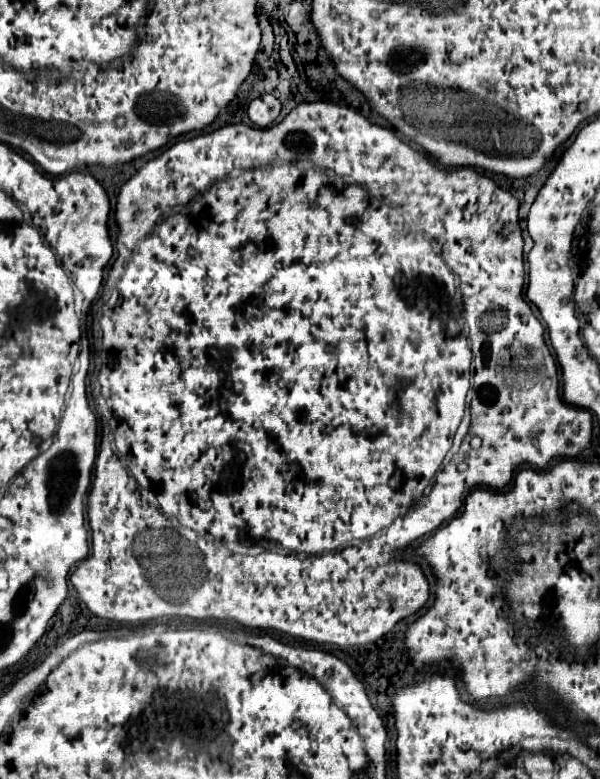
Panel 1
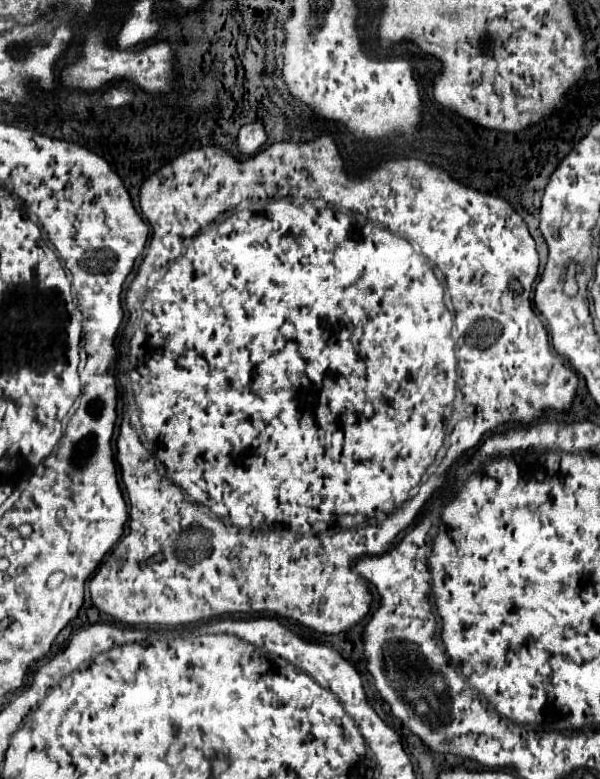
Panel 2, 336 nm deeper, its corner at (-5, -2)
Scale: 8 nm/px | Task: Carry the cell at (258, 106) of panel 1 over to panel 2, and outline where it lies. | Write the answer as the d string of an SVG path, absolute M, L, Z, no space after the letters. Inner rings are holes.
M260 121L244 125L238 133L238 149L244 155L258 153L260 147L264 145L264 141L266 141L266 131L264 131L264 125Z

